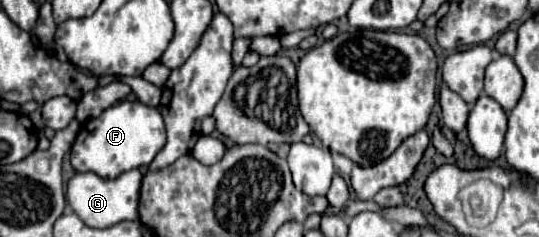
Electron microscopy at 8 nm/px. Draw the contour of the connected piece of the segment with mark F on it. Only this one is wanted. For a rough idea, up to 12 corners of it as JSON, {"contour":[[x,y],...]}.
{"contour":[[122,100],[84,122],[74,172],[116,178],[166,144],[156,108]]}

